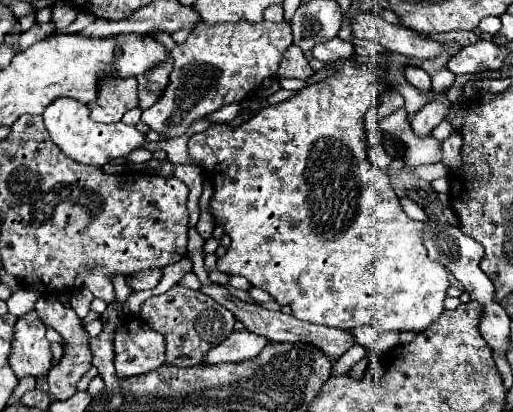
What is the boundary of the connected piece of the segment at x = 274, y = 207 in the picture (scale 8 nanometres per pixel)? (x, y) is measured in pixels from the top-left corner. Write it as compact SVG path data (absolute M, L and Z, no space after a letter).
M341 58L333 62L337 68L331 76L325 80L319 80L315 84L309 84L301 88L293 98L277 104L267 106L259 114L255 114L251 120L243 122L237 128L231 128L229 124L213 124L207 132L193 134L189 138L189 154L193 160L201 162L205 172L209 172L209 178L215 186L215 194L211 200L211 212L219 224L223 224L225 232L231 236L231 244L217 260L217 268L225 274L243 276L247 278L255 288L261 288L269 292L281 306L289 306L293 310L293 316L305 322L323 324L323 326L337 326L341 330L353 330L355 326L371 324L377 332L425 332L433 320L437 320L443 312L443 300L447 296L449 278L445 266L439 262L429 260L421 230L425 228L423 222L411 220L399 206L399 200L389 184L389 176L385 170L373 166L367 160L367 146L365 146L365 114L371 110L371 106L377 100L379 84L385 84L383 74L377 70L375 64L359 64L353 58Z

